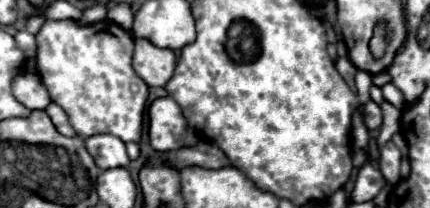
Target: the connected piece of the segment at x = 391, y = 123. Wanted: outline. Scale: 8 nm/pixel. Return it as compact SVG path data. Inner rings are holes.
M384 101L382 113L384 113L384 121L382 121L380 135L378 135L378 147L382 147L386 141L392 139L394 133L400 131L400 109L396 109L388 101Z

